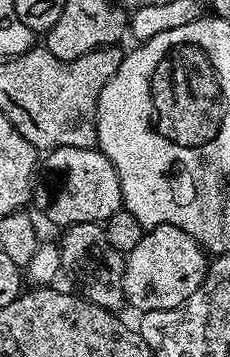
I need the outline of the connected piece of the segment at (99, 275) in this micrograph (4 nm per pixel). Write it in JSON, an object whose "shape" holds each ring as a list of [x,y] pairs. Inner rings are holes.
{"shape":[[[73,223],[70,227],[64,228],[60,232],[59,246],[61,248],[61,265],[66,272],[77,278],[79,286],[85,290],[85,295],[90,304],[94,307],[102,307],[104,311],[120,312],[120,307],[126,306],[125,294],[121,288],[121,278],[125,272],[125,255],[120,251],[116,251],[111,245],[111,241],[107,241],[105,228],[101,223]]]}

